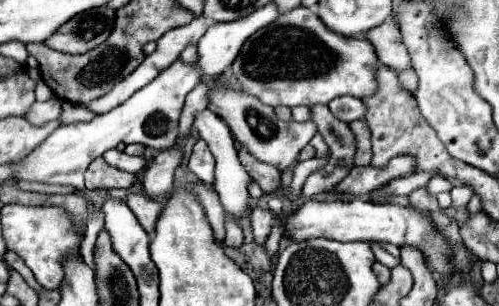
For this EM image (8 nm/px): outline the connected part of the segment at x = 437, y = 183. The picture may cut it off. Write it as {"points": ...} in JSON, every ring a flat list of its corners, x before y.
{"points":[[432,177,424,189,426,189,430,195,434,195,434,197,436,197,436,195,438,195,438,193,442,193,442,191,450,191,450,189,452,189,452,185,450,185,450,183,446,183,446,179]]}

